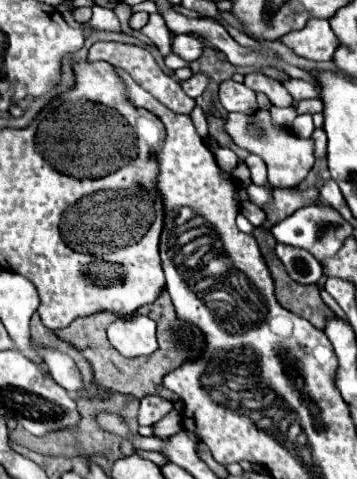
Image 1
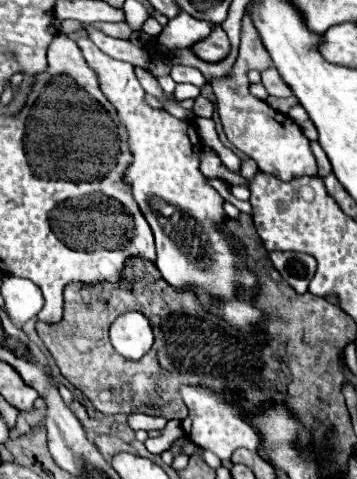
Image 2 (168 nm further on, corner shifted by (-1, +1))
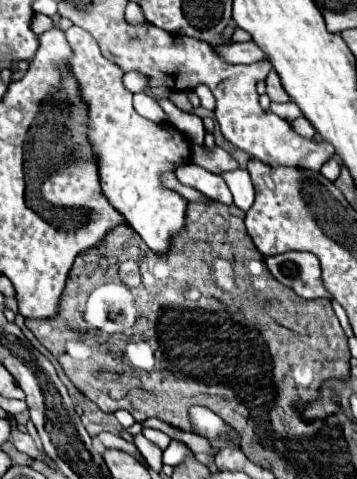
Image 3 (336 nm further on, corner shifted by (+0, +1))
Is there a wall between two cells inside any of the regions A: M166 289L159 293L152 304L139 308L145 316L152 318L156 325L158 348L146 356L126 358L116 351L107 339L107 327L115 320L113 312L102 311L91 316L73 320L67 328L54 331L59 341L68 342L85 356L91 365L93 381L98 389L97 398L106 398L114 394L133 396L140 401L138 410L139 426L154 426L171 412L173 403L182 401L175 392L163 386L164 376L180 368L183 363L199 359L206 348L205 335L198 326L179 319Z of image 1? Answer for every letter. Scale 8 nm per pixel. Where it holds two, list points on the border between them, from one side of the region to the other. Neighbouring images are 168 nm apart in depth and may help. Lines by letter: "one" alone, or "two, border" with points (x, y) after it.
A: two, border (140, 401), (146, 395), (153, 394), (159, 395), (172, 403)

